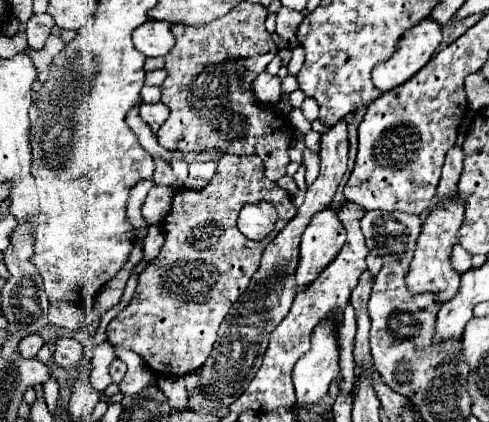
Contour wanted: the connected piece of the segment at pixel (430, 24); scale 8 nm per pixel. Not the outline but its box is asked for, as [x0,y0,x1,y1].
[372,18,442,92]

